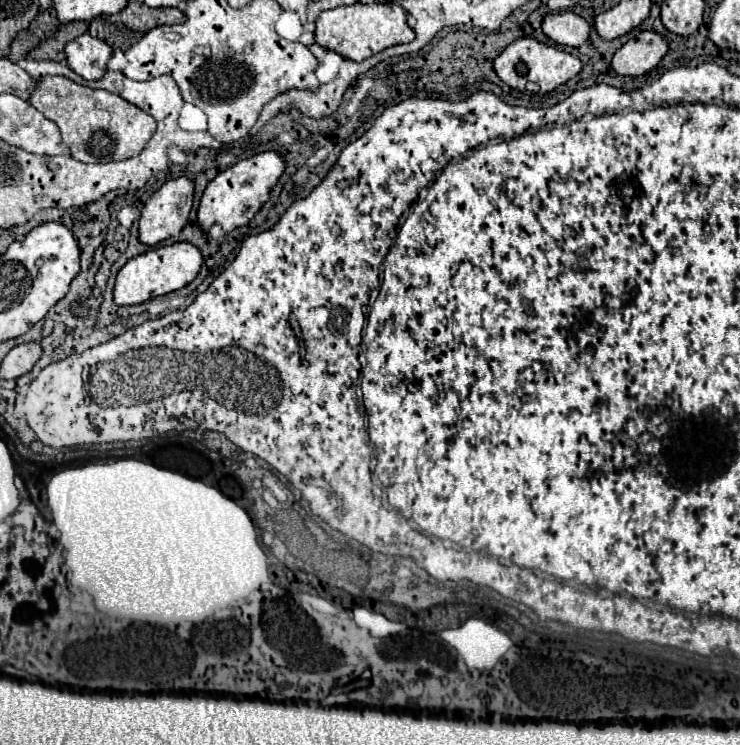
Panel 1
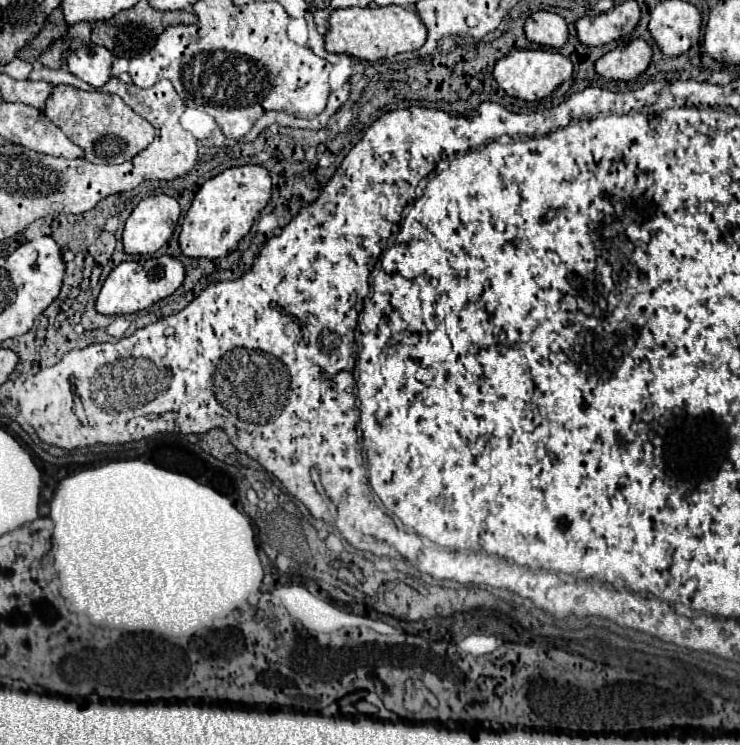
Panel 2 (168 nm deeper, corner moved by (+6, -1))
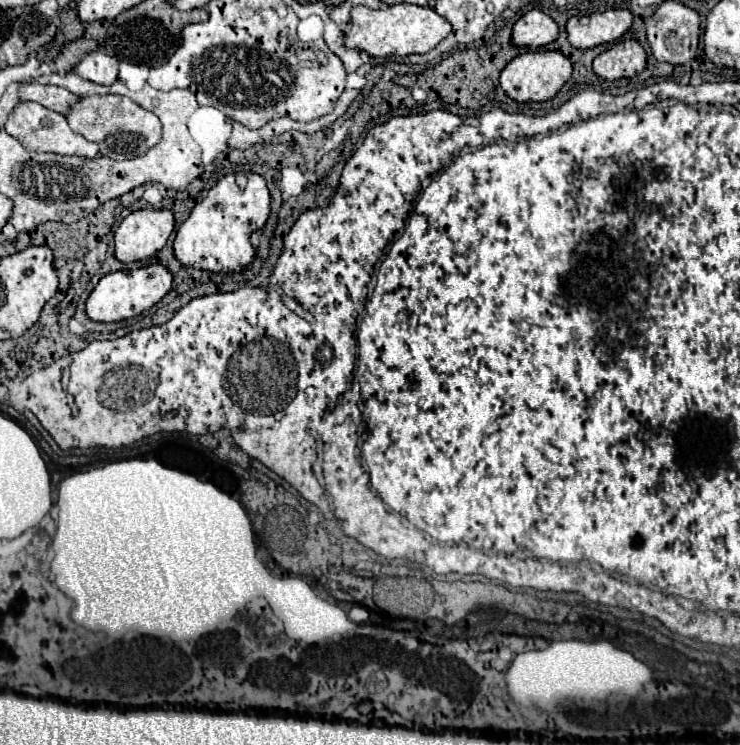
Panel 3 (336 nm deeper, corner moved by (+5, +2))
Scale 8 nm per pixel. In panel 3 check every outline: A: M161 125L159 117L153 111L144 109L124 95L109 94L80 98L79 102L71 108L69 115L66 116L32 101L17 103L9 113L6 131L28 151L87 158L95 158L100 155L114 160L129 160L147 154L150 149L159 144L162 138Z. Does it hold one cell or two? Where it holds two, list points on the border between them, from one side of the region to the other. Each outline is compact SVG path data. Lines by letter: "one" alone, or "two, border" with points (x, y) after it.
A: two, border (66, 116), (66, 121), (74, 130), (92, 140), (98, 146), (99, 154)

